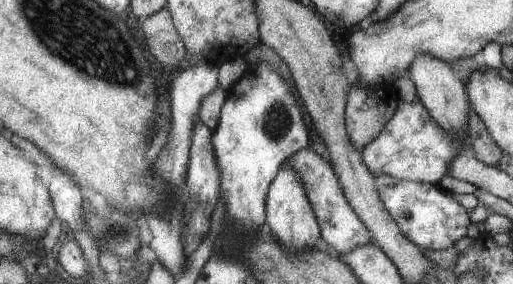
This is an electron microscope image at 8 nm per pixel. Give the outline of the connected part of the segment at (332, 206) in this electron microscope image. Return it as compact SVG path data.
M311 148L298 149L288 158L283 160L283 164L291 169L297 170L299 179L306 190L307 199L311 203L312 212L315 219L319 221L320 236L340 255L349 253L358 245L366 244L370 240L370 232L366 225L356 216L347 203L343 195L334 169L325 157L316 154Z

